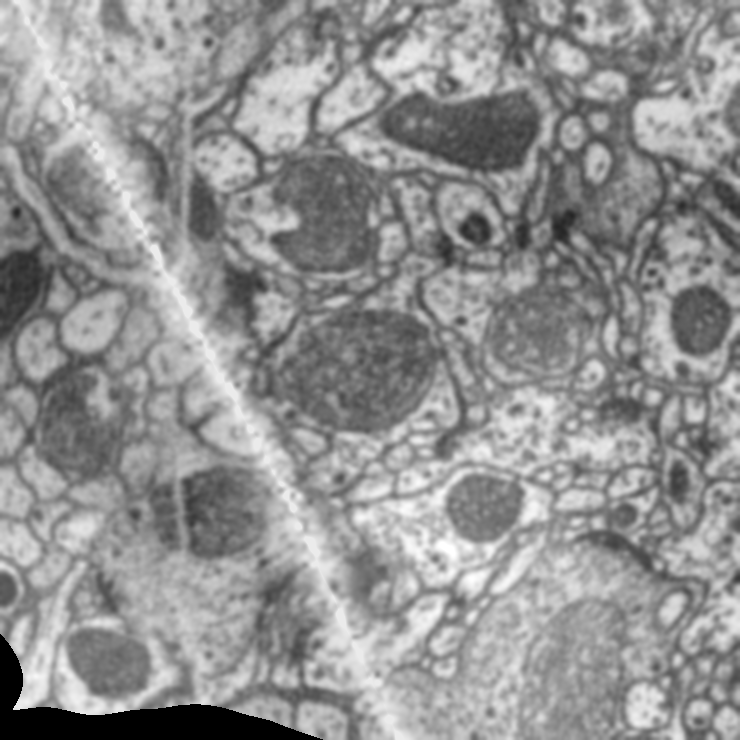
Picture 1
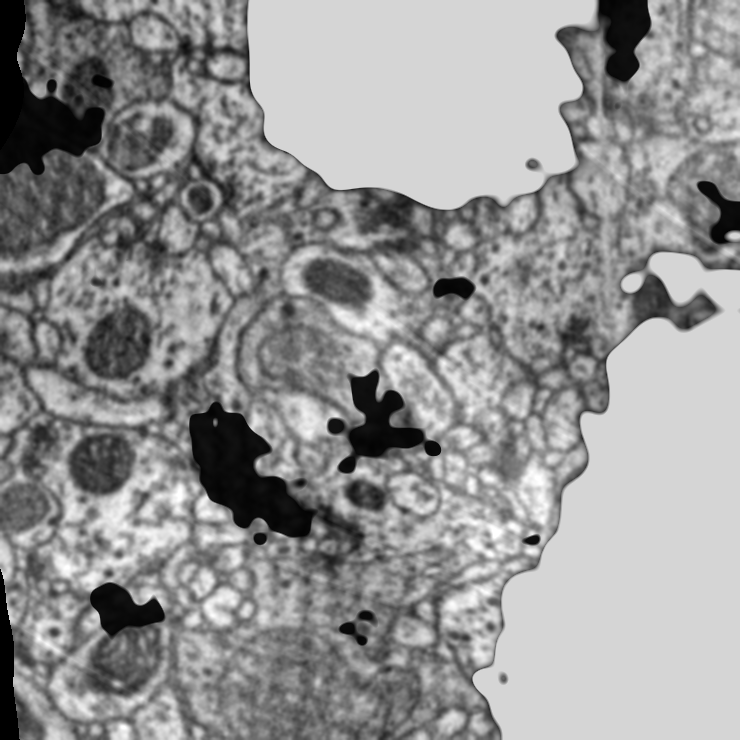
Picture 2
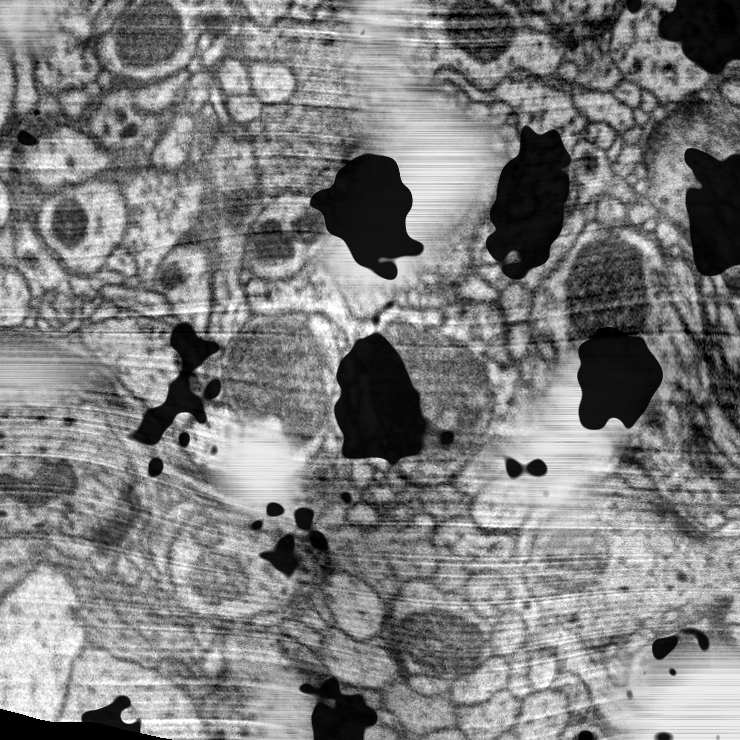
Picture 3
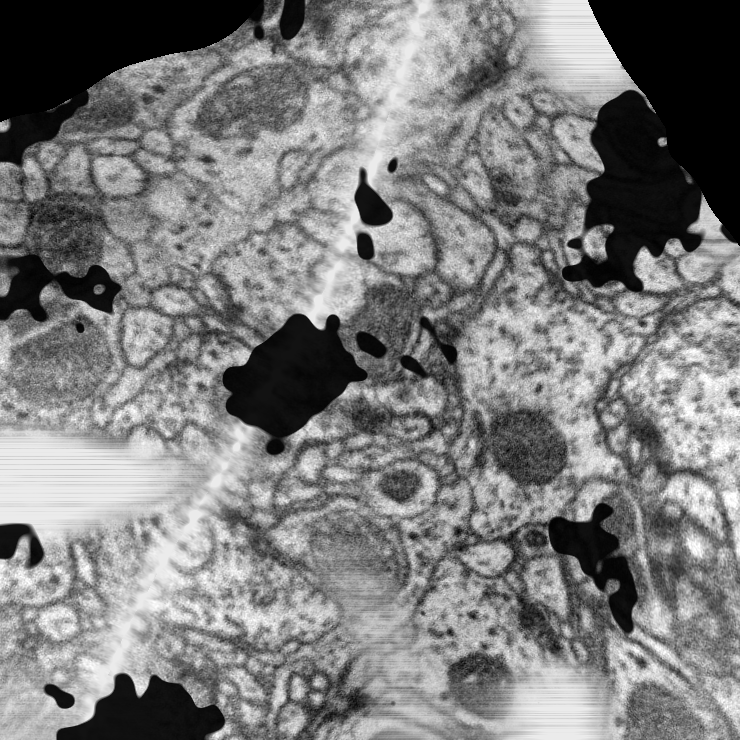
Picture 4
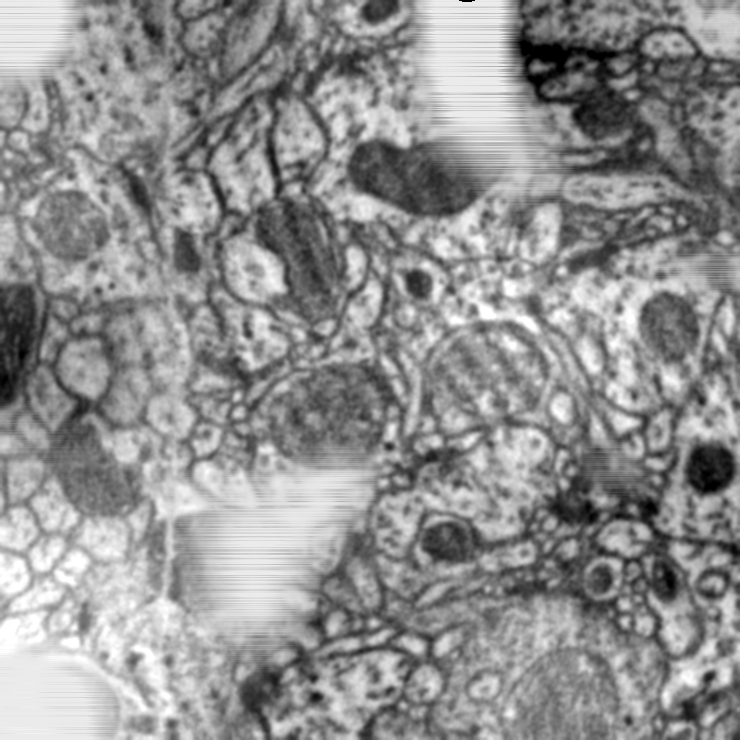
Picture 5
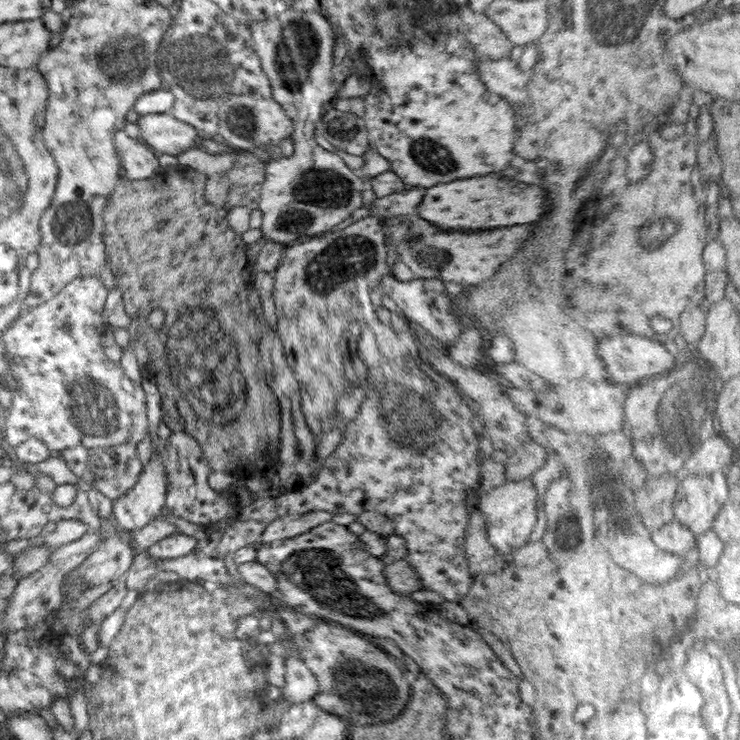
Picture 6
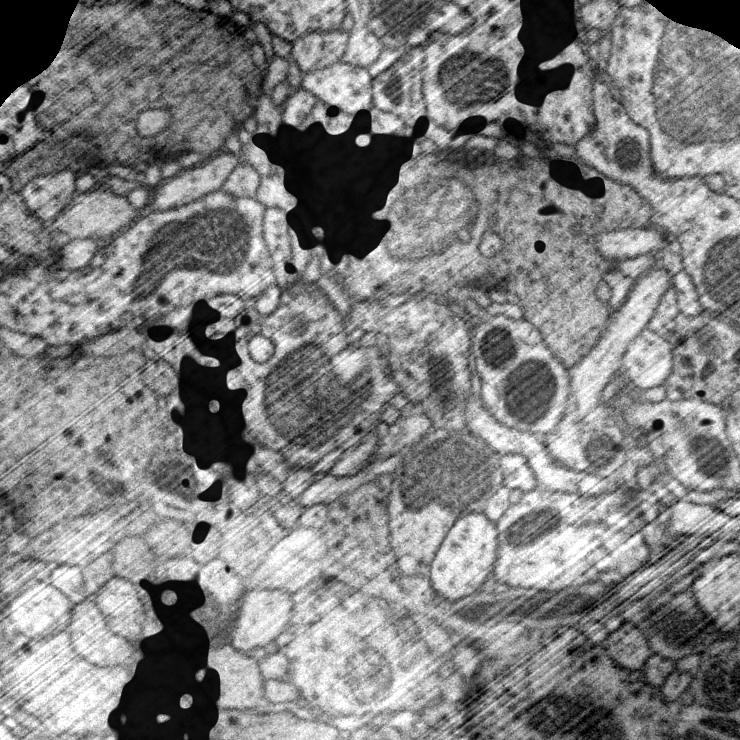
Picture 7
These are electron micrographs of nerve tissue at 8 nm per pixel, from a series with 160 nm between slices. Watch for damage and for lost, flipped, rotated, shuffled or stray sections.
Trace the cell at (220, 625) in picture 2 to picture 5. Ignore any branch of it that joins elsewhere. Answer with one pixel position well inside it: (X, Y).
(603, 576)

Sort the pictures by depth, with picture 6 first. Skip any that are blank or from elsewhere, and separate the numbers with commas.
6, 7, 3, 1, 5, 4, 2

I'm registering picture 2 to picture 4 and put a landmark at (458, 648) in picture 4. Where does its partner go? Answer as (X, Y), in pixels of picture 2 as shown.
(152, 348)

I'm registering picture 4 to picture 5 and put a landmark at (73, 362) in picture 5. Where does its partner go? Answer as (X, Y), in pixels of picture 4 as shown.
(124, 171)

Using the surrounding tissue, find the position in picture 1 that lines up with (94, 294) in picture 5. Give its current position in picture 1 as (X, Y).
(102, 257)

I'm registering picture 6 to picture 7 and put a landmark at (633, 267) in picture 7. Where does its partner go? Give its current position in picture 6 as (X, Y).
(165, 157)

